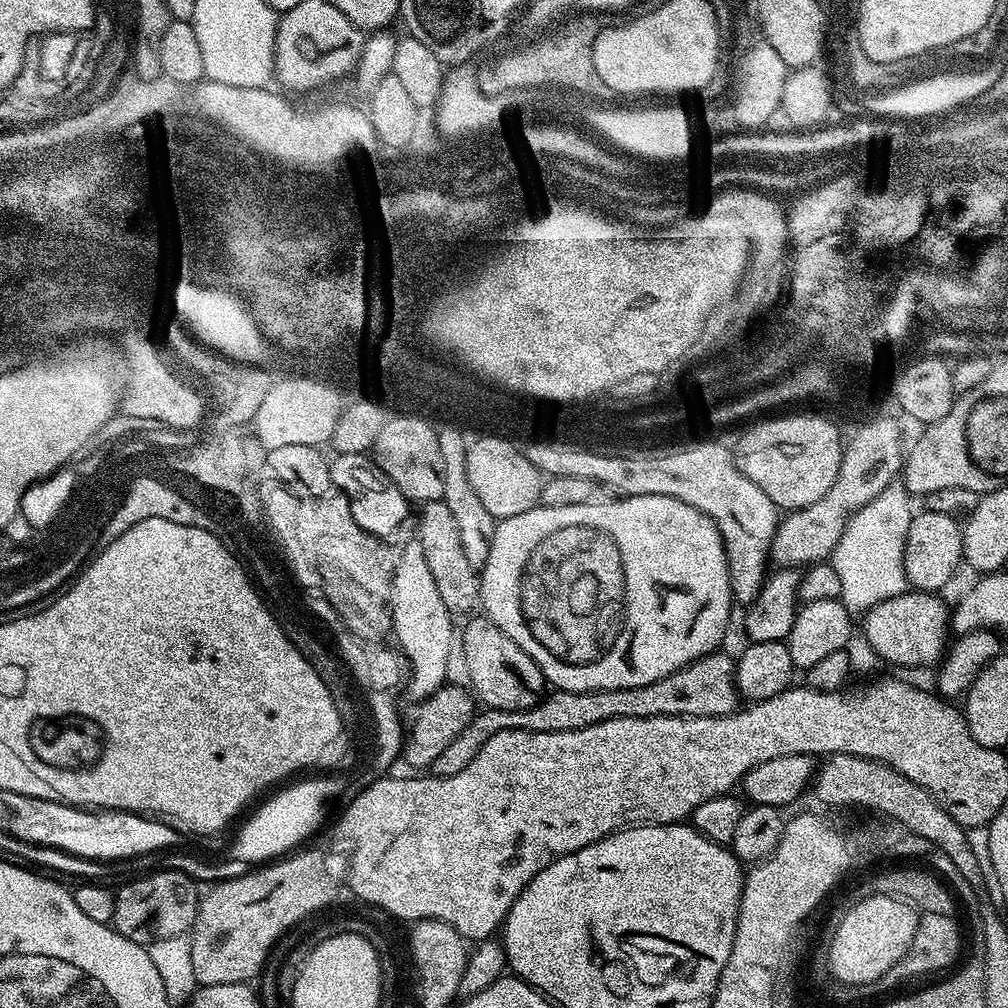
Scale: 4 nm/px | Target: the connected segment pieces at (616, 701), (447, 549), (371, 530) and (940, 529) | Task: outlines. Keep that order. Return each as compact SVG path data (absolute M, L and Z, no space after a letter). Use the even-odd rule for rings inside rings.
M724 650L708 652L702 658L698 658L693 664L688 664L685 668L680 668L674 674L670 674L666 678L662 678L658 682L650 682L646 686L638 686L637 688L619 688L618 690L598 690L597 692L562 692L552 690L547 693L532 708L522 709L519 712L511 712L510 710L494 709L485 707L483 710L477 711L473 716L467 728L463 728L461 732L454 738L454 742L450 742L442 754L438 754L438 758L434 758L431 764L430 772L433 776L449 776L450 774L459 774L461 770L466 770L466 766L470 766L470 762L474 758L474 754L478 754L478 750L482 750L482 746L486 746L486 742L490 742L490 738L494 738L494 734L498 734L502 730L522 730L523 732L569 732L570 730L582 730L586 726L594 726L598 722L606 722L610 718L654 718L655 716L729 716L731 712L737 711L741 707L742 697L736 690L736 660L728 657Z
M444 499L427 501L421 508L424 509L420 512L420 525L414 528L414 532L422 542L422 554L426 554L426 566L430 566L430 574L434 578L434 587L438 590L438 595L450 613L475 613L475 608L481 603L480 572L474 566L470 566L462 550L458 522L454 514L450 514Z
M337 455L335 459L328 466L333 489L349 500L350 510L361 530L379 538L388 538L391 532L398 531L410 508L402 490L398 490L392 479L376 463L370 462L367 455Z
M917 511L910 522L904 547L904 569L909 585L921 592L939 593L956 576L964 560L964 530L961 521L950 514Z

